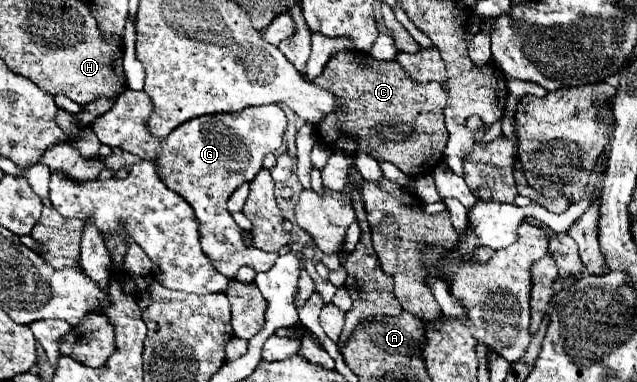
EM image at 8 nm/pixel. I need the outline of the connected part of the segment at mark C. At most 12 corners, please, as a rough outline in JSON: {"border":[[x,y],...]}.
{"border":[[330,58],[314,84],[338,110],[316,124],[358,154],[430,174],[448,142],[442,84],[416,84],[396,60]]}

